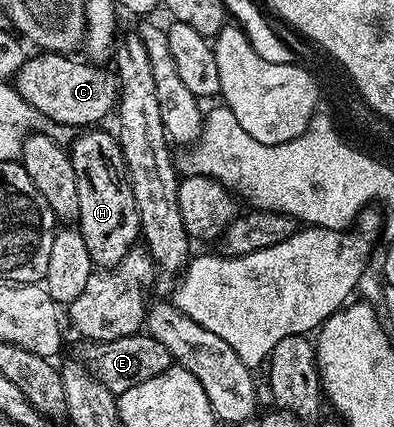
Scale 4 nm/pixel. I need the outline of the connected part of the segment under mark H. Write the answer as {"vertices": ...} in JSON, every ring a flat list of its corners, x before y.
{"vertices":[[85,129,72,140,71,158,75,169,75,185,79,192,79,213,75,226,81,232,83,245,91,253,91,261,101,269,119,265,138,242,141,233,139,209,131,189,129,170,116,134,101,129]]}

